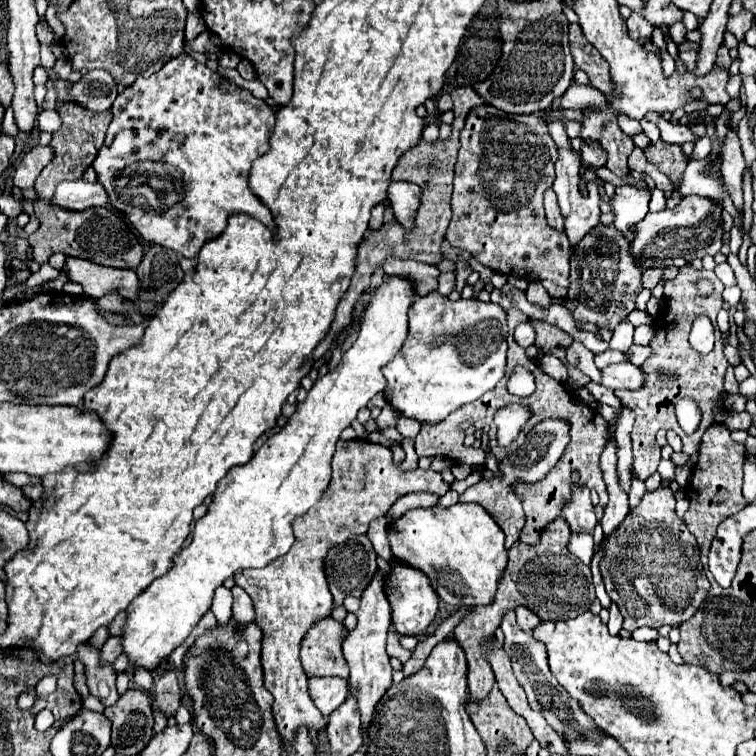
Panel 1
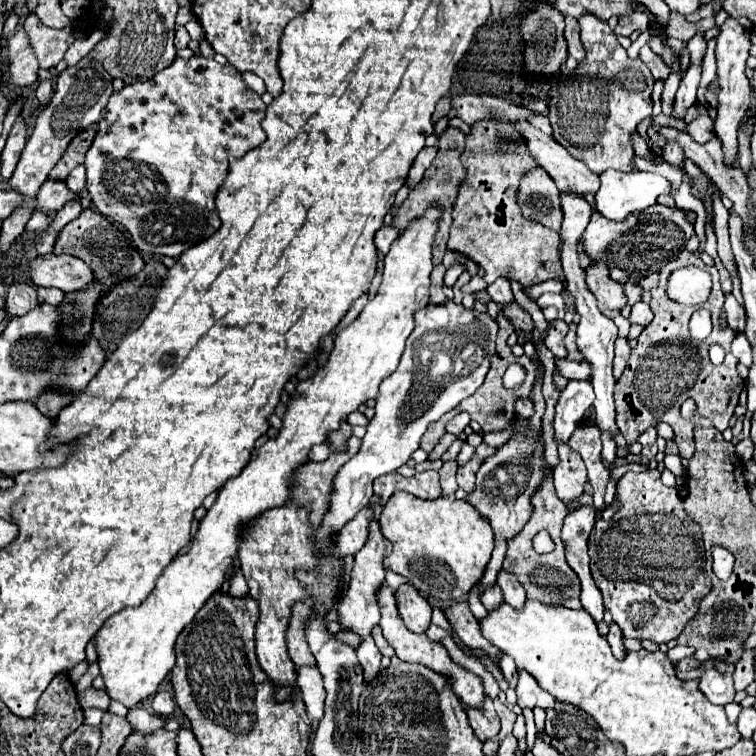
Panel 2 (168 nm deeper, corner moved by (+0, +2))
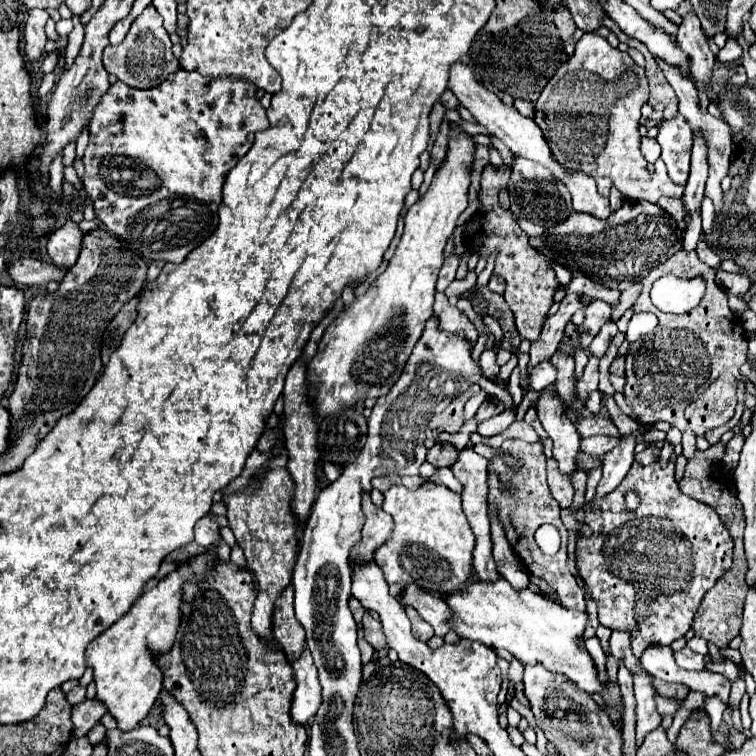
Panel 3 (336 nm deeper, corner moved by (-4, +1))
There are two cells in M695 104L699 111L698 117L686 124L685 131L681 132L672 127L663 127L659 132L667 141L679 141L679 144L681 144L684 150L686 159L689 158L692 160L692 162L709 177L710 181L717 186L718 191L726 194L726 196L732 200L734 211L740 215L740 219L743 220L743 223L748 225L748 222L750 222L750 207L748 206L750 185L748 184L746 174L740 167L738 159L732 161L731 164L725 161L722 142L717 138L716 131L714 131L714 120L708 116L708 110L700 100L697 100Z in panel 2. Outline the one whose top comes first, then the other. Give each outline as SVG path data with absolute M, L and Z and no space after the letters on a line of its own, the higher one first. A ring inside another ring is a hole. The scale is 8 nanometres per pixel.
M697 100L695 104L699 111L698 117L686 124L685 131L692 137L694 142L704 144L709 140L713 140L714 136L716 136L716 131L714 131L714 120L708 116L708 110L700 100Z
M663 127L659 130L661 135L665 137L665 140L675 140L679 141L682 149L684 150L686 159L689 158L694 162L702 172L704 172L714 185L717 186L717 189L720 193L726 194L730 200L733 202L733 209L740 215L740 219L743 220L745 225L748 225L750 222L750 207L749 196L750 196L750 185L748 184L746 174L743 172L738 159L732 161L731 164L725 161L723 145L720 139L717 136L714 136L713 140L709 140L704 144L698 144L692 140L689 134L686 131L678 131L672 127Z

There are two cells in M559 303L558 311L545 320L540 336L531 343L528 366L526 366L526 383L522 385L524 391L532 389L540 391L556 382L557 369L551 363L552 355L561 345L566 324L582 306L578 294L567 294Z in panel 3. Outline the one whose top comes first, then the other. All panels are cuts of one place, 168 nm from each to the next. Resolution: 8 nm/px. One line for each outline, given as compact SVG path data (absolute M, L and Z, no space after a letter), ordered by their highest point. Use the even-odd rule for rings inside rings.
M567 294L559 303L558 311L554 316L545 320L540 336L531 343L528 366L526 366L526 383L522 385L524 391L533 389L531 387L531 377L534 368L539 366L540 363L551 361L552 355L561 345L566 324L571 321L575 311L581 309L582 306L578 294Z
M551 361L540 363L534 368L531 377L531 387L534 391L540 391L544 387L556 382L557 369Z

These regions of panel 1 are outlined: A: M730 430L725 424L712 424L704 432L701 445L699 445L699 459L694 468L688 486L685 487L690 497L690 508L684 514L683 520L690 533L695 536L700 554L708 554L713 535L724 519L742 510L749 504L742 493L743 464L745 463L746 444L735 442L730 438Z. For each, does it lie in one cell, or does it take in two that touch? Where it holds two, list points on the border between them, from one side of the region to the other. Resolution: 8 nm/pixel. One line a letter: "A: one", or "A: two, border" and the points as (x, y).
A: one

